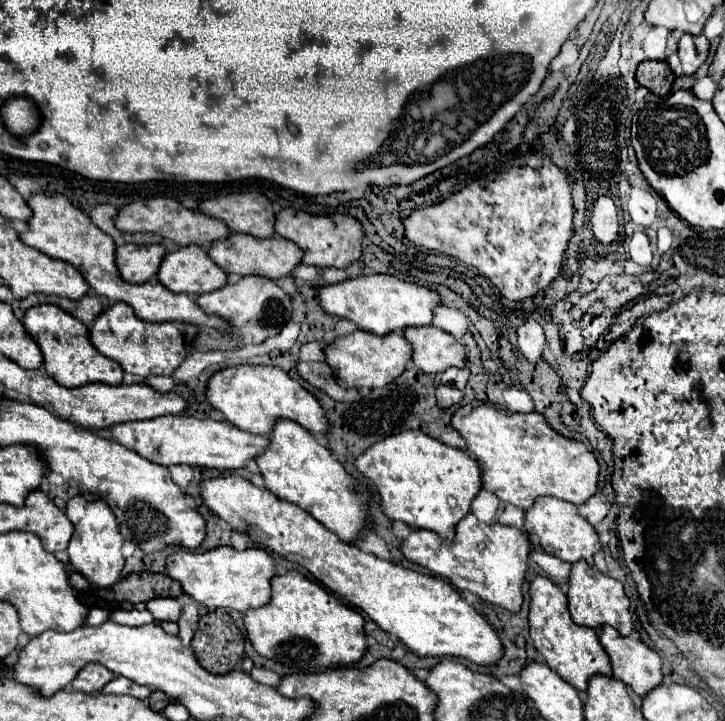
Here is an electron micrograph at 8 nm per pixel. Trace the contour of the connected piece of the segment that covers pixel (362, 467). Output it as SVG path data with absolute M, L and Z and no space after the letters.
M403 431L371 445L355 459L355 469L375 489L381 511L389 519L435 531L443 539L455 535L455 525L471 511L471 501L481 489L481 471L463 449L443 445L423 431Z

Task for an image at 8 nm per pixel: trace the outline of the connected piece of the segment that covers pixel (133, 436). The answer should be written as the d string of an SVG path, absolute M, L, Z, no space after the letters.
M165 415L151 421L113 425L111 439L157 465L169 467L175 463L185 463L185 465L199 465L199 467L213 467L213 469L245 467L245 463L249 459L255 459L259 453L263 453L269 443L269 437L241 431L229 421L197 419L191 415Z

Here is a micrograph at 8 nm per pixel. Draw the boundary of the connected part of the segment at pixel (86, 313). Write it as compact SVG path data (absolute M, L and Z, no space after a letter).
M91 291L77 299L77 301L71 301L71 299L63 299L63 297L47 297L47 303L53 303L53 305L59 305L61 309L65 309L67 313L71 313L73 317L77 317L79 321L83 321L87 327L91 327L91 321L95 321L95 315L99 311L103 311L103 305L101 305L101 299L99 295L93 295Z

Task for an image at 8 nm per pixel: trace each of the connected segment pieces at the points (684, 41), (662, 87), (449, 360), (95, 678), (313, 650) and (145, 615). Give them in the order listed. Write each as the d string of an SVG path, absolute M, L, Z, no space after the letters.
M683 35L679 39L679 59L683 65L683 75L693 75L707 59L709 41L705 35Z
M643 61L635 73L639 85L647 87L651 93L665 97L671 89L675 75L671 73L667 61Z
M427 325L419 329L403 329L403 337L413 347L411 361L423 373L443 373L447 367L463 367L465 347L447 331Z
M93 665L93 667L83 667L79 671L79 675L73 679L73 689L75 691L83 691L83 693L97 693L103 689L105 683L109 683L115 675L101 665Z
M287 571L285 575L275 575L271 579L271 589L273 595L267 605L253 611L251 609L245 611L247 637L259 655L299 671L321 671L327 665L337 665L337 663L349 665L349 663L357 663L363 657L367 649L365 631L363 631L365 621L355 609L349 609L341 599L337 599L325 587L307 579L299 571Z
M115 609L109 613L109 621L113 623L119 623L119 625L147 625L147 623L153 623L153 615L147 611L147 609Z

